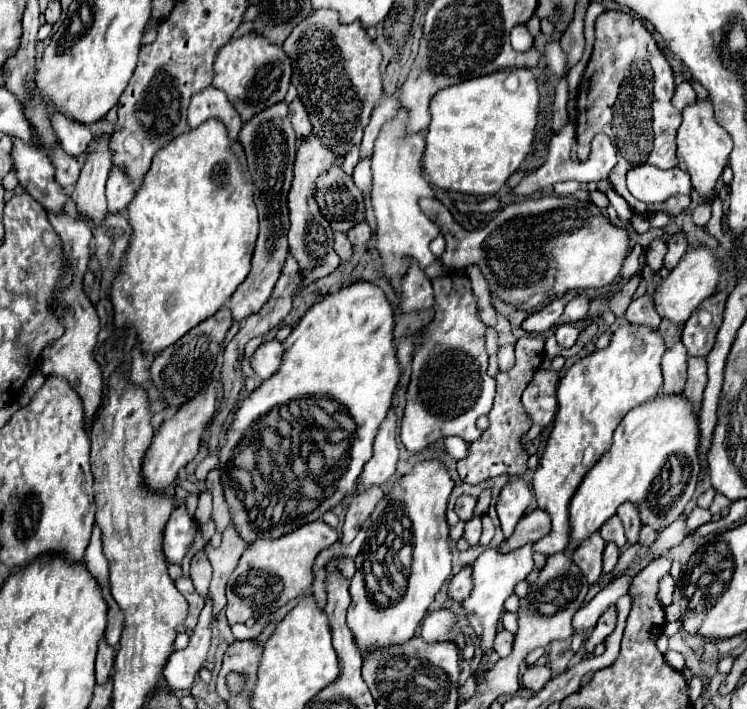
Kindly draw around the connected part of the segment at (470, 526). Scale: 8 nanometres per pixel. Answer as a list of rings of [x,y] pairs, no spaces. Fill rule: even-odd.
[[[472,518],[470,522],[466,522],[466,528],[464,528],[464,534],[462,538],[468,542],[468,544],[476,544],[480,540],[480,534],[482,534],[482,522],[480,518]]]

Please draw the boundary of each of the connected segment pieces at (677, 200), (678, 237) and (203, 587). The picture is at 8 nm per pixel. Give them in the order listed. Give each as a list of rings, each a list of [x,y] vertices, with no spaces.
[[[674,196],[674,198],[668,198],[666,202],[658,204],[656,206],[656,212],[658,210],[666,210],[666,212],[672,212],[672,214],[678,214],[682,210],[686,210],[690,204],[690,198],[688,196]]]
[[[676,232],[670,240],[668,240],[668,254],[664,258],[664,266],[668,270],[672,270],[680,258],[684,256],[684,250],[688,250],[688,238],[682,232]]]
[[[198,552],[198,554],[192,558],[190,578],[192,578],[196,590],[198,590],[202,596],[206,596],[206,590],[208,590],[210,580],[212,580],[212,566],[210,566],[210,560],[206,558],[204,552]]]

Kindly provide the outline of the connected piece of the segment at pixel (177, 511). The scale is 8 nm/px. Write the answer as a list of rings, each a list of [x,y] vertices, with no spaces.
[[[176,506],[172,512],[172,518],[168,518],[164,526],[164,538],[162,538],[162,550],[168,562],[178,564],[182,562],[186,550],[192,544],[192,538],[196,534],[196,522],[186,512],[184,506]]]

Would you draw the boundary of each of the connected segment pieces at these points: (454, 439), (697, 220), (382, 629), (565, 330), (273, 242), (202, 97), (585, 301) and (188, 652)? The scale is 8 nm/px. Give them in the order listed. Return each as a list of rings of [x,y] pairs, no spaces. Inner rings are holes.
[[[450,436],[446,438],[446,452],[454,458],[454,460],[460,460],[468,454],[468,442],[464,438],[458,438],[458,436]]]
[[[700,204],[700,206],[696,206],[694,208],[694,212],[692,212],[692,222],[696,224],[696,226],[704,226],[706,222],[710,220],[710,204]]]
[[[440,460],[416,462],[412,470],[390,488],[388,498],[396,500],[396,504],[404,508],[404,516],[408,516],[408,524],[412,524],[412,572],[408,572],[408,588],[404,588],[404,600],[396,600],[396,604],[388,604],[388,608],[376,608],[376,604],[368,600],[368,588],[364,588],[364,572],[360,572],[360,564],[356,564],[356,574],[350,580],[352,604],[348,608],[348,626],[354,632],[362,654],[368,650],[408,642],[416,634],[416,628],[426,616],[428,606],[434,602],[436,592],[450,576],[452,552],[448,546],[450,526],[446,524],[446,506],[452,488],[454,480],[450,478],[446,464]]]
[[[560,324],[560,326],[556,326],[554,336],[562,348],[570,348],[578,340],[578,328],[572,324]]]
[[[280,102],[272,108],[264,110],[260,116],[254,116],[242,126],[240,132],[240,144],[246,152],[248,172],[254,184],[254,202],[260,214],[260,234],[256,240],[254,256],[252,256],[252,270],[248,272],[246,280],[238,286],[238,290],[228,300],[228,310],[232,312],[232,318],[236,322],[248,318],[250,314],[256,314],[270,298],[276,280],[282,274],[284,260],[288,256],[288,242],[286,234],[290,228],[288,220],[288,192],[292,184],[292,168],[296,158],[296,136],[290,124],[288,116],[288,104]]]
[[[208,86],[208,88],[200,90],[196,96],[192,96],[192,102],[188,108],[188,126],[198,128],[202,122],[206,122],[210,118],[218,118],[220,122],[224,122],[224,126],[228,128],[228,138],[238,140],[242,120],[234,112],[234,108],[228,102],[228,98],[224,96],[224,92],[212,88],[212,86]]]
[[[578,294],[572,302],[566,304],[566,310],[564,310],[564,320],[568,318],[570,322],[576,322],[576,320],[582,320],[586,318],[588,314],[588,306],[590,306],[590,296],[588,294]]]
[[[206,600],[204,610],[200,612],[198,624],[194,632],[190,634],[190,642],[184,650],[172,652],[166,668],[164,668],[164,680],[168,680],[168,686],[174,690],[190,690],[198,670],[204,666],[208,648],[210,648],[210,624],[212,624],[212,604]]]

